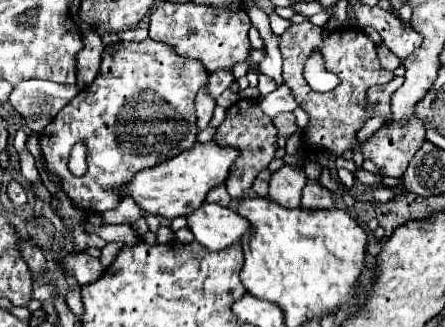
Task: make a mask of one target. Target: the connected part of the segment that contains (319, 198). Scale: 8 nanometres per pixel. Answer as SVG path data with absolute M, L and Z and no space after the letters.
M308 179L302 189L302 205L306 209L332 209L334 197L326 187Z

